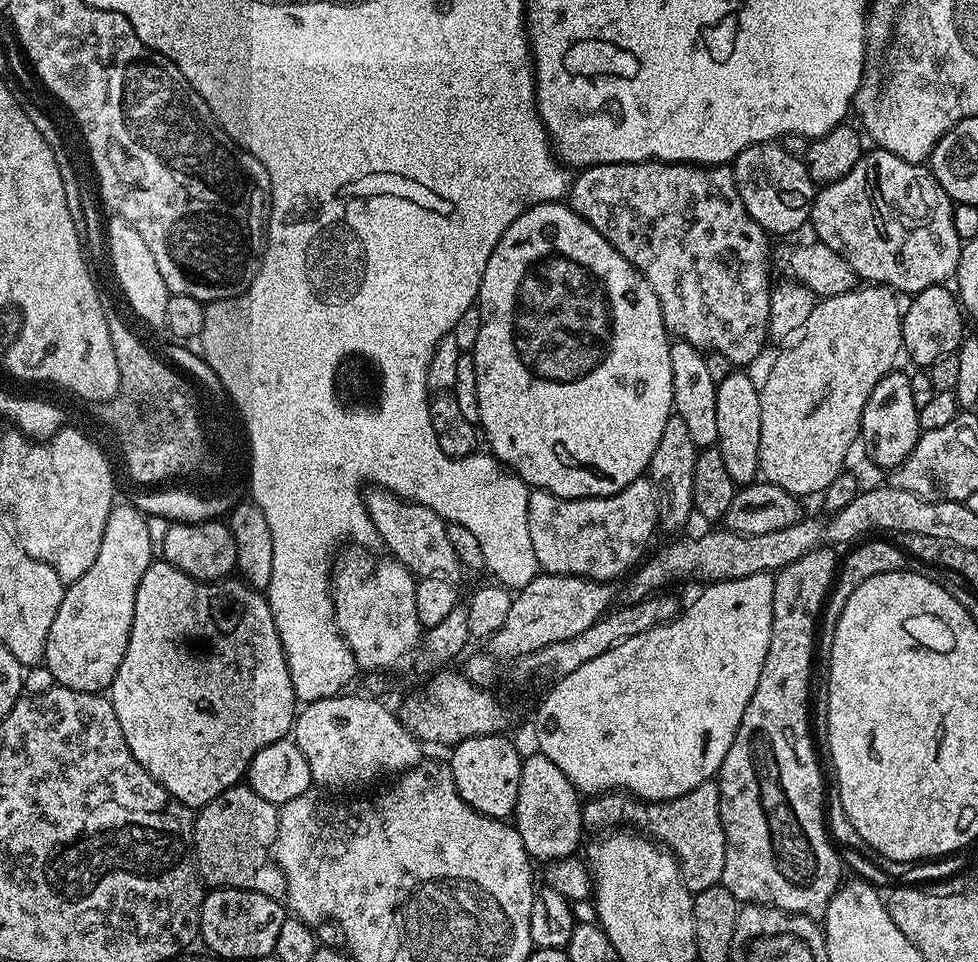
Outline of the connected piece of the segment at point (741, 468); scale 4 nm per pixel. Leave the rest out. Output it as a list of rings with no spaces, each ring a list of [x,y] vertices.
[[[733,370],[716,385],[718,402],[718,438],[715,447],[720,449],[726,474],[737,486],[753,483],[760,472],[760,439],[762,438],[762,406],[757,381],[747,376],[747,371]]]

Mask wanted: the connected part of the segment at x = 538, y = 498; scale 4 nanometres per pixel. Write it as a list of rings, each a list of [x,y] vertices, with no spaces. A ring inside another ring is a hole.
[[[641,478],[613,496],[587,496],[577,500],[532,490],[528,493],[528,521],[534,558],[545,573],[616,582],[631,573],[649,551],[652,531],[658,528],[656,489],[651,479]]]

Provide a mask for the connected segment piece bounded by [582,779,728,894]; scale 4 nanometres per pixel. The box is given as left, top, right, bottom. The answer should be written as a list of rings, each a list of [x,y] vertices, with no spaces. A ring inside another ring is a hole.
[[[715,779],[702,782],[702,786],[694,786],[694,790],[673,800],[642,800],[613,790],[585,799],[582,818],[585,829],[592,831],[593,828],[596,834],[627,826],[663,844],[674,860],[676,855],[675,863],[684,885],[693,894],[720,883],[722,870],[726,866],[728,839],[720,817],[720,785]]]

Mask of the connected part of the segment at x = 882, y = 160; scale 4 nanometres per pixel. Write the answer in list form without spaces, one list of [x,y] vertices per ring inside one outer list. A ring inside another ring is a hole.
[[[873,147],[871,151],[861,155],[846,178],[838,178],[838,182],[825,184],[817,191],[812,199],[810,217],[810,228],[816,231],[815,239],[842,254],[861,281],[891,288],[900,294],[915,294],[935,284],[951,281],[956,274],[962,247],[962,241],[954,231],[954,201],[924,164],[906,162],[885,148]]]

